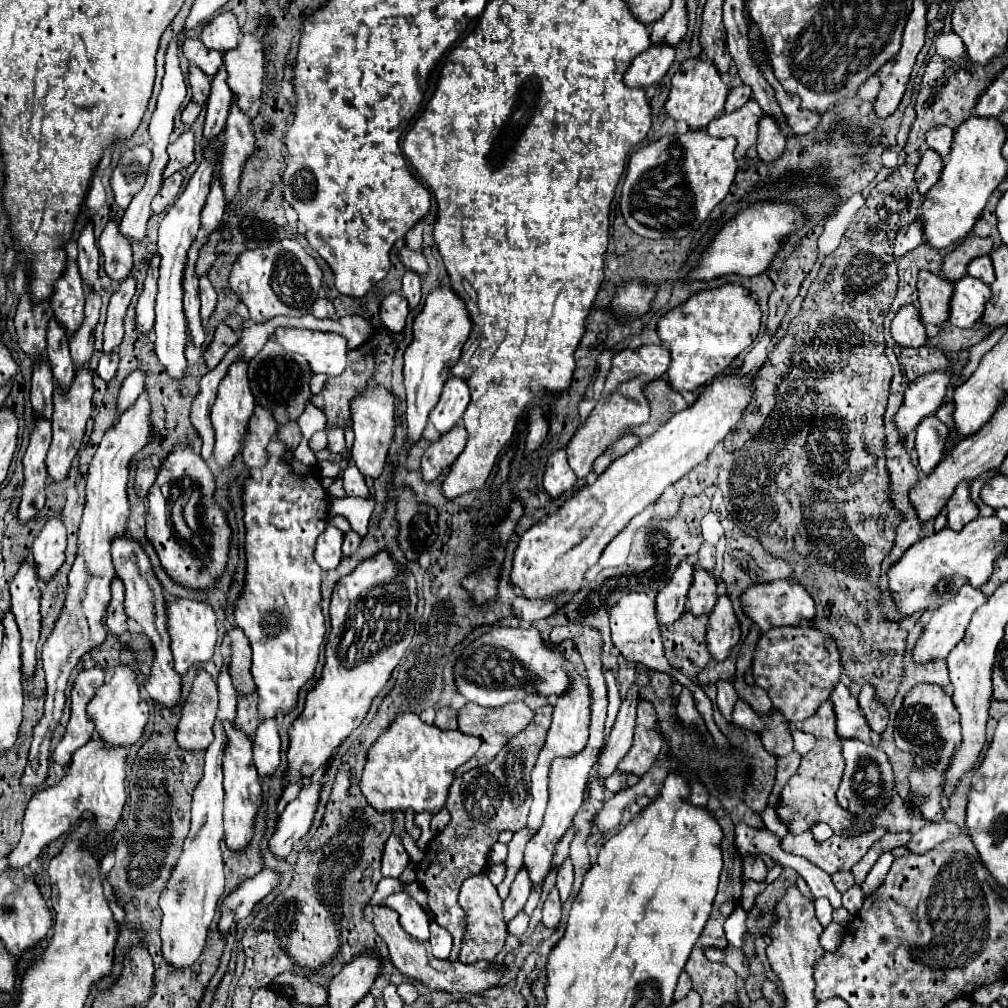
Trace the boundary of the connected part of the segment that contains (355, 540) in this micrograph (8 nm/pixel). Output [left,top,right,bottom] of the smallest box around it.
[342,530,360,556]

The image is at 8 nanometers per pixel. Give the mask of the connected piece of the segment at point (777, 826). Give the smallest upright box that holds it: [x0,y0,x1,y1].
[761,806,788,841]

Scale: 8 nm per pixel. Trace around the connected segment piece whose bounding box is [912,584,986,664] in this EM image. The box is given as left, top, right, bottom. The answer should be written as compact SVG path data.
M964 584L956 598L948 600L944 606L940 606L932 614L928 626L924 626L924 630L922 630L916 646L912 648L912 662L914 664L926 664L926 662L932 662L932 660L946 660L946 656L950 654L950 650L954 650L954 646L962 640L964 630L966 630L966 626L968 626L974 610L978 606L982 606L984 602L986 602L986 596L980 590Z

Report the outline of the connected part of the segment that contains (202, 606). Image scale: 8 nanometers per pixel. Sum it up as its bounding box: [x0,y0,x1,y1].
[166,598,216,676]

